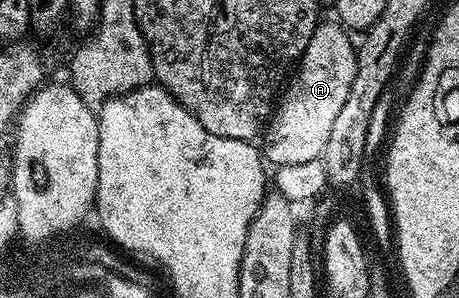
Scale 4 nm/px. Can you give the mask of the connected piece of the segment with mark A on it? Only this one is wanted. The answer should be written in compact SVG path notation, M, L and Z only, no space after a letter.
M319 23L314 28L312 39L297 62L294 82L292 77L285 86L264 130L260 152L271 166L306 163L309 160L317 162L324 151L324 143L328 143L336 114L344 108L348 91L352 91L358 62L356 45L350 42L351 34L341 24L333 24Z

